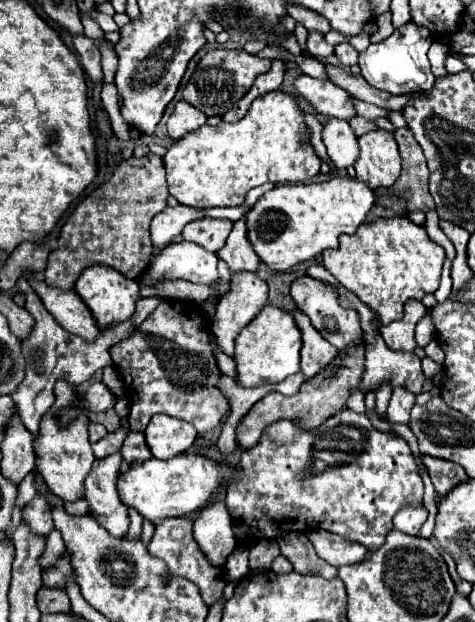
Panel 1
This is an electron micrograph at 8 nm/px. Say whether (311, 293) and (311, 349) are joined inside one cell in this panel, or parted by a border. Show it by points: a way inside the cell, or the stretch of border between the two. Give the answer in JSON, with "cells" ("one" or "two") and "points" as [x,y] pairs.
{"cells":"two","points":[[297,307],[306,316],[310,317],[314,328],[339,351]]}

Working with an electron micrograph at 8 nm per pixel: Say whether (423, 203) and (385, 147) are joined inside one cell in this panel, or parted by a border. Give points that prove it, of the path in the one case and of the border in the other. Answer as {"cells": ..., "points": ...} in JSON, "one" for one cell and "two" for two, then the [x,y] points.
{"cells":"two","points":[[373,191],[381,187],[387,188],[392,186],[400,177],[401,156],[395,139],[395,132]]}

